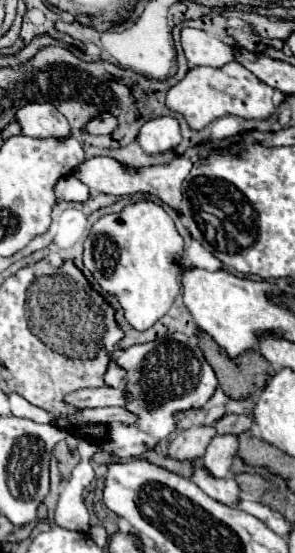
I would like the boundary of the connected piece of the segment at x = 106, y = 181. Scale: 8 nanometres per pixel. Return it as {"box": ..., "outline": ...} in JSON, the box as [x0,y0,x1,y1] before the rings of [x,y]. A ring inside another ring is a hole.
{"box":[73,156,195,212],"outline":[[[97,156],[97,158],[85,160],[81,166],[77,166],[77,170],[73,172],[73,176],[77,176],[81,182],[85,182],[91,190],[99,190],[99,192],[105,192],[105,194],[121,196],[121,198],[133,196],[133,194],[149,194],[149,196],[155,196],[163,204],[171,206],[177,212],[179,206],[181,206],[181,200],[183,200],[181,186],[183,186],[183,180],[189,176],[193,164],[195,162],[189,156],[179,156],[179,158],[175,158],[167,166],[151,166],[151,168],[139,168],[135,172],[127,172],[123,168],[123,164],[119,164],[117,160]]]}

